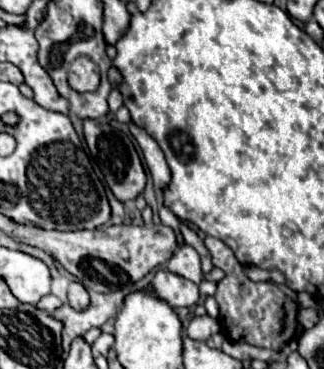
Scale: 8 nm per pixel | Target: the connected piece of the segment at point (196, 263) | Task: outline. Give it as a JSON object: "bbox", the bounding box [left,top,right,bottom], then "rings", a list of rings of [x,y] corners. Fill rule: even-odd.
{"bbox":[169,245,203,285],"rings":[[[181,245],[175,251],[175,255],[169,259],[169,271],[173,271],[197,285],[203,281],[201,259],[199,259],[199,253],[191,245]]]}

